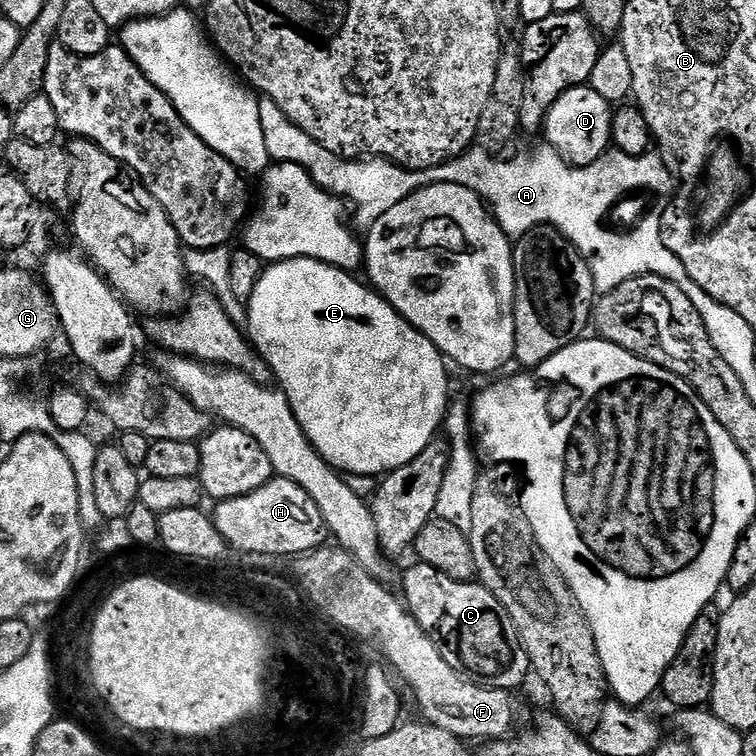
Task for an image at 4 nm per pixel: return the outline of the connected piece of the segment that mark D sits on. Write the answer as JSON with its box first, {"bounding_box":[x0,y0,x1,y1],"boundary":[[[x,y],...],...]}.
{"bounding_box":[542,87,613,168],"boundary":[[[592,87],[567,88],[554,102],[554,106],[550,106],[544,119],[542,136],[548,139],[545,140],[547,147],[559,152],[572,167],[585,168],[609,151],[613,143],[613,111],[613,105]]]}

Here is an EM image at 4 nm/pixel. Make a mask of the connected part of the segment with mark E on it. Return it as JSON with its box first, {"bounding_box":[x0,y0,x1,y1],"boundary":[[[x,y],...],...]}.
{"bounding_box":[246,256,450,477],"boundary":[[[300,256],[297,260],[277,260],[269,263],[264,273],[258,278],[258,286],[254,286],[254,294],[246,301],[246,308],[248,308],[246,332],[256,351],[260,353],[260,357],[272,368],[275,383],[286,394],[306,438],[316,447],[318,455],[341,473],[353,472],[356,476],[377,475],[376,477],[379,477],[381,474],[394,471],[398,466],[406,466],[410,458],[422,454],[422,450],[426,450],[428,443],[437,439],[445,423],[450,401],[449,365],[445,357],[440,355],[440,349],[434,346],[430,338],[426,338],[423,332],[419,332],[413,324],[402,319],[379,292],[373,290],[367,283],[359,284],[352,276],[355,275],[351,271],[336,268],[332,264],[324,264],[321,260],[310,260],[307,256]]]}

